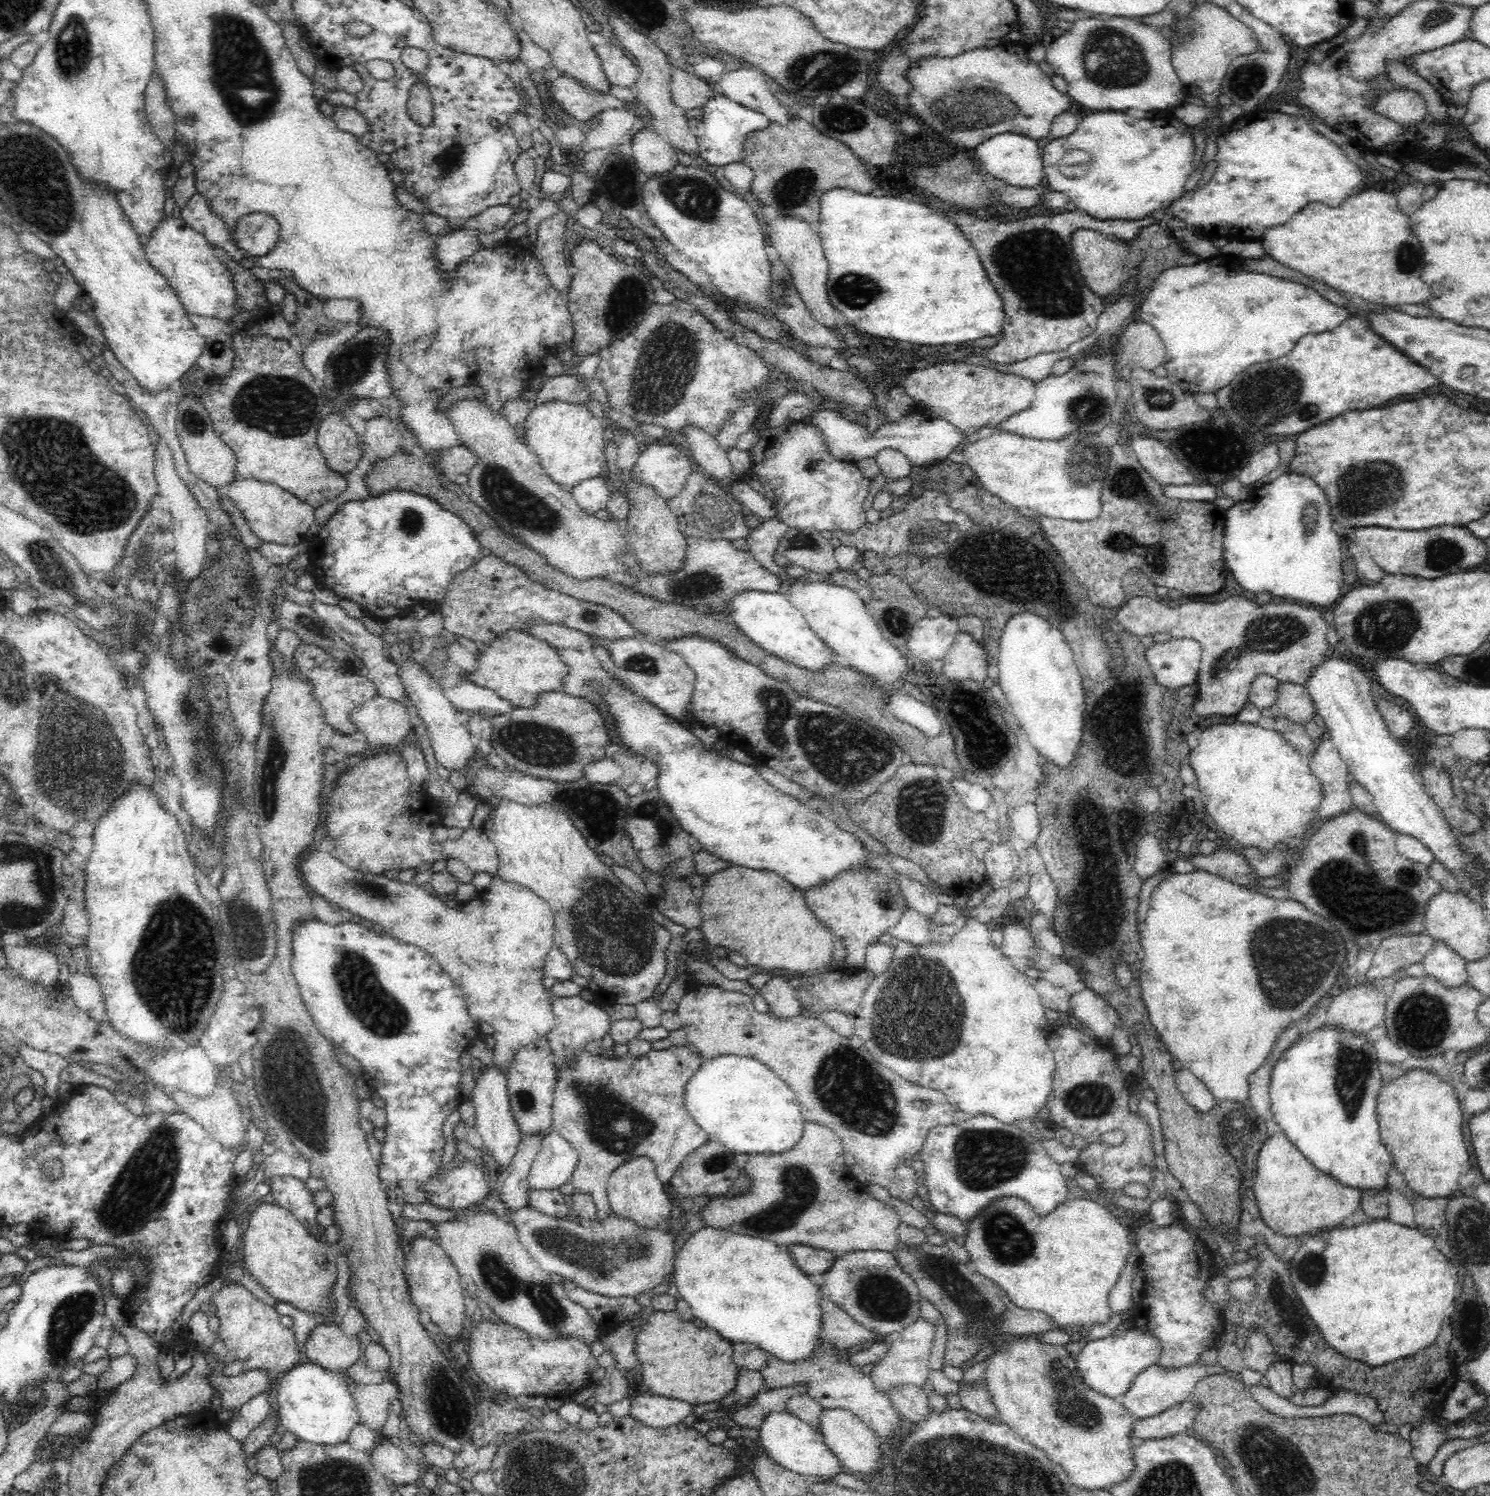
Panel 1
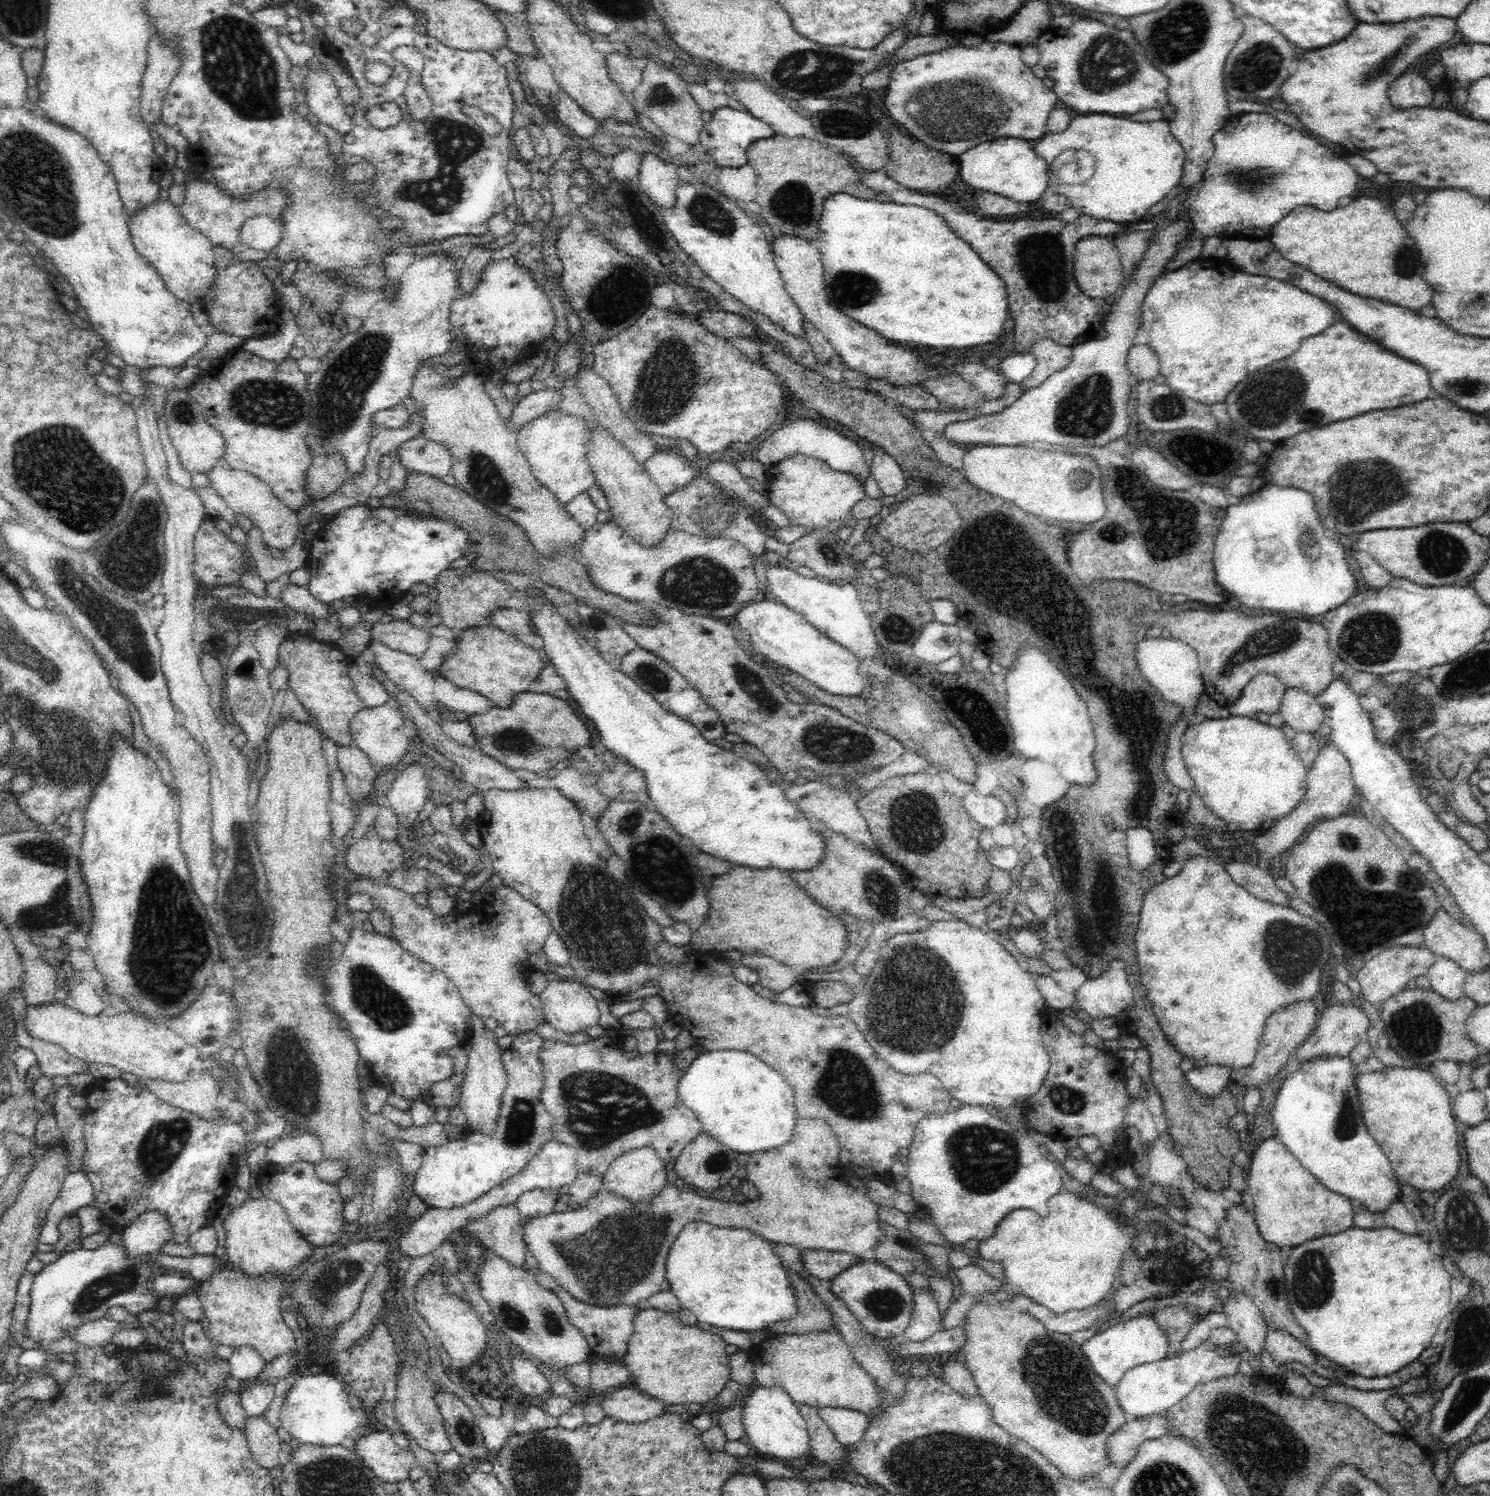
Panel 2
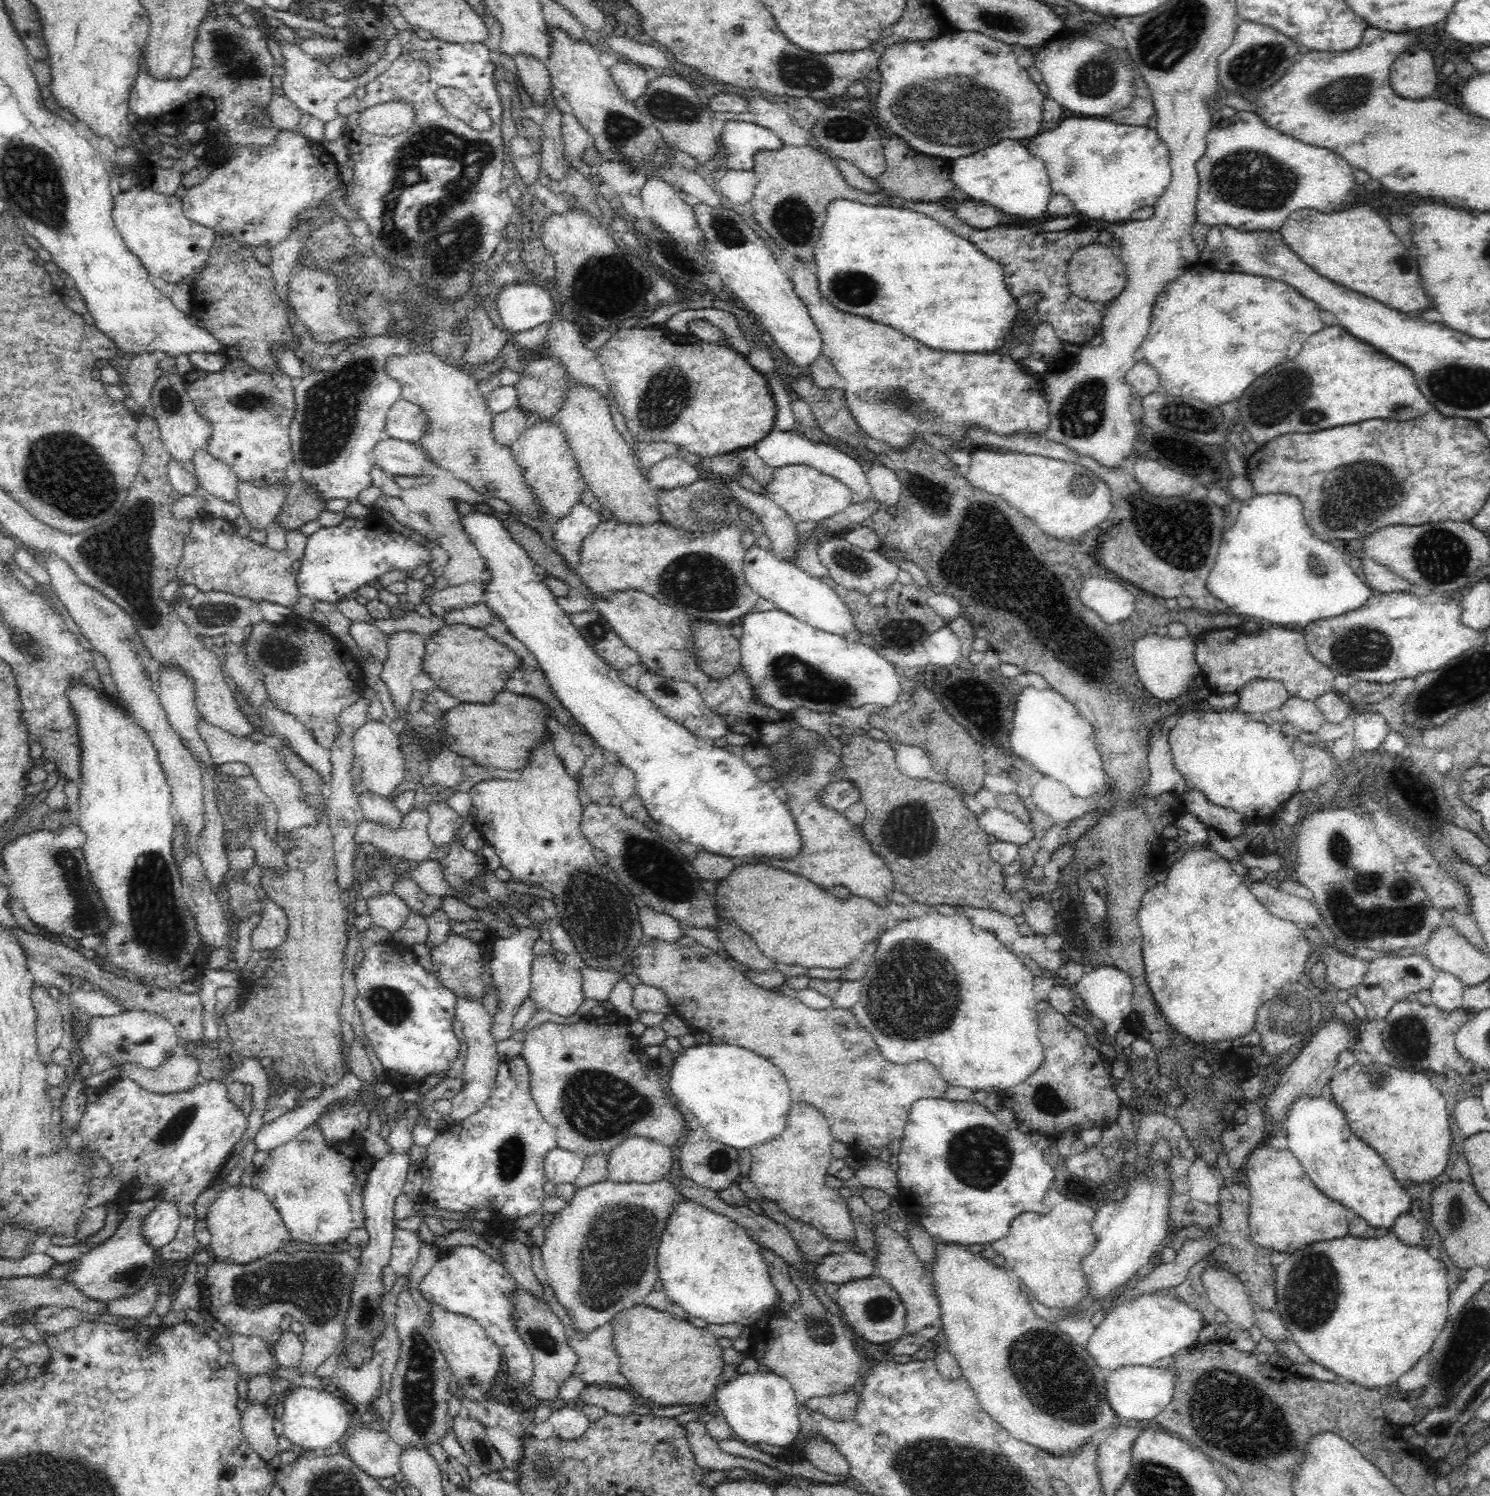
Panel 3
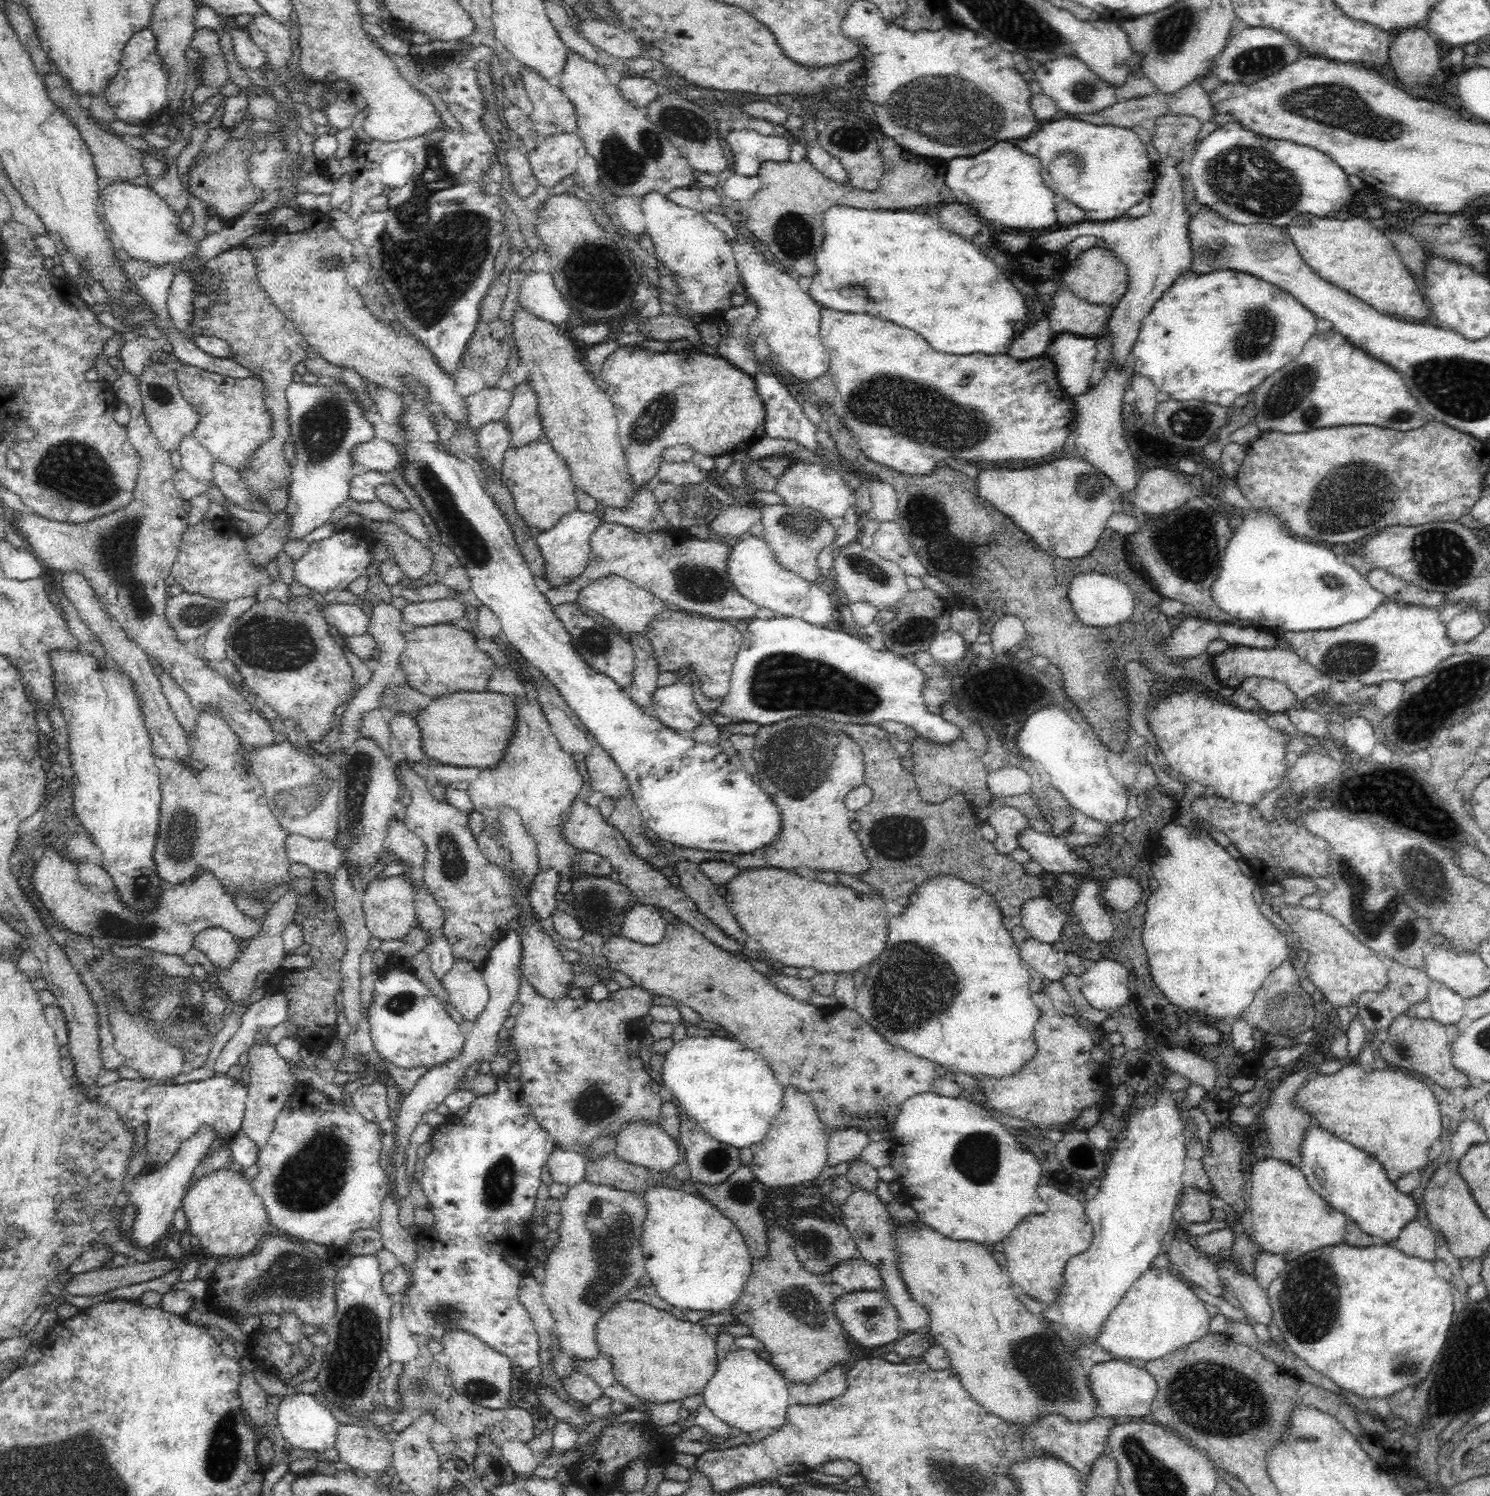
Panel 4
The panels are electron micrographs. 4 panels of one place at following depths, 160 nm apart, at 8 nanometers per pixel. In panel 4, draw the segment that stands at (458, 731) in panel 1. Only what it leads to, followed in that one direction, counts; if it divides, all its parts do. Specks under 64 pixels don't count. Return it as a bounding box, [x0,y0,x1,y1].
[324,603,369,636]

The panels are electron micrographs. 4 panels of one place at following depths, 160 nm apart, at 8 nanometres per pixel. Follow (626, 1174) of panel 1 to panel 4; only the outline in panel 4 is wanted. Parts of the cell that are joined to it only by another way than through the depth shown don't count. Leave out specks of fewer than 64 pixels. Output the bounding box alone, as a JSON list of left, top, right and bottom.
[614,1123,679,1172]

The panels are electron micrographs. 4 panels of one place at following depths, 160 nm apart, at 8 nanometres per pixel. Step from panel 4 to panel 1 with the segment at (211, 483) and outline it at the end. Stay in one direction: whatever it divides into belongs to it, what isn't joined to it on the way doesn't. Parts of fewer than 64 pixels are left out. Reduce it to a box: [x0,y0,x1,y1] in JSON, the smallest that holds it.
[228,477,315,544]

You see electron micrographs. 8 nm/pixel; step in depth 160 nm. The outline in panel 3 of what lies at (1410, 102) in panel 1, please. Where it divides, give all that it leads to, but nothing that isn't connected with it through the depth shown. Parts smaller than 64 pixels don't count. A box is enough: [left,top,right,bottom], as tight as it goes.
[1390,48,1436,106]

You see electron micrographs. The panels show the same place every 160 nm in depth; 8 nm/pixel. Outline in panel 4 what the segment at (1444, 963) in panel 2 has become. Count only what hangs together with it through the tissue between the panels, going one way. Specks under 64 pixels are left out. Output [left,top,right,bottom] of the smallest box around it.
[1427,981,1464,1024]

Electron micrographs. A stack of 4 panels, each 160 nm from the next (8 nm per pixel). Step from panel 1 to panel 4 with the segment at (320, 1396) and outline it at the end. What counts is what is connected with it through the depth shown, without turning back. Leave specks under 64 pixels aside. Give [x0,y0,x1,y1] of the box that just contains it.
[278,1394,339,1452]

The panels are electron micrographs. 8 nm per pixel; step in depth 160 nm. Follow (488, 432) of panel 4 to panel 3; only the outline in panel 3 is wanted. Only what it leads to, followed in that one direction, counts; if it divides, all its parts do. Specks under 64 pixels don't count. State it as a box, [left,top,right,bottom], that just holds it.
[494,404,540,446]

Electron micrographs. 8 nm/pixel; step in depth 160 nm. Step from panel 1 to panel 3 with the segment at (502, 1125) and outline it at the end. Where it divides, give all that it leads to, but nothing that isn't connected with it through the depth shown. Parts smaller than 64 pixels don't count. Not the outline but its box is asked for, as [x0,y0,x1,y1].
[448,997,501,1124]

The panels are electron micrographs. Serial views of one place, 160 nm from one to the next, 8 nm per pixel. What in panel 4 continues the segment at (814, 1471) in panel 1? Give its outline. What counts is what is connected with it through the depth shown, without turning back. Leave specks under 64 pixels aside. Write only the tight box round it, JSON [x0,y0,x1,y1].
[703,1348,792,1433]

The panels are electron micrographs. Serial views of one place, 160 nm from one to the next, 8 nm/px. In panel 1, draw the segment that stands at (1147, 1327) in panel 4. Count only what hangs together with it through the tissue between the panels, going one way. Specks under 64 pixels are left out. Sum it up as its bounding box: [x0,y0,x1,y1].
[1074,1326,1160,1400]

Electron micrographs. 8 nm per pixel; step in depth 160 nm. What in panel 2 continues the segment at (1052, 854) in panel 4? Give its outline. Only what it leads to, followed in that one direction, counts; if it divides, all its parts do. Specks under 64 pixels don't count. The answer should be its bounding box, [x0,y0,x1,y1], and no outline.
[962,787,1006,828]

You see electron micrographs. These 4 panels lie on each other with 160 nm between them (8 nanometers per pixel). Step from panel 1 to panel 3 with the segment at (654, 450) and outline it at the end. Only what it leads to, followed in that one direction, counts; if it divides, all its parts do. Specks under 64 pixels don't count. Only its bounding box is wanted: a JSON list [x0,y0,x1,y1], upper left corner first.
[647,456,699,490]

